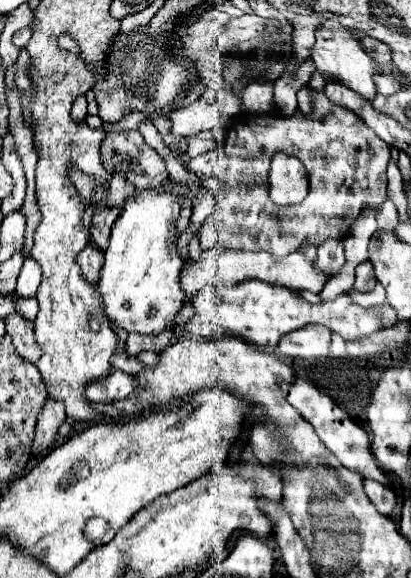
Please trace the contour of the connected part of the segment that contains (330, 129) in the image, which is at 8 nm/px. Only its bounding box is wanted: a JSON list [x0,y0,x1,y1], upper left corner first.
[199,97,391,253]

